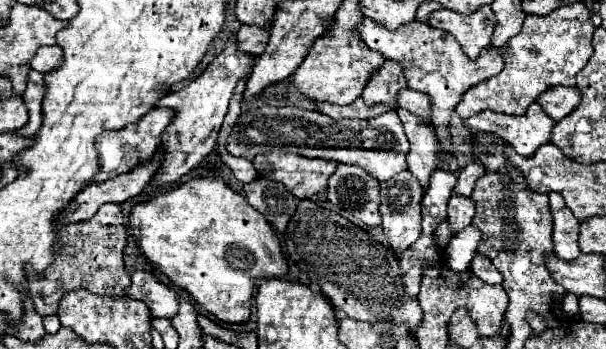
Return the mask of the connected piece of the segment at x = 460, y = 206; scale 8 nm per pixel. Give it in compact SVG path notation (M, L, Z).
M451 196L449 200L449 224L453 232L467 228L473 220L473 200L465 200L463 196Z

